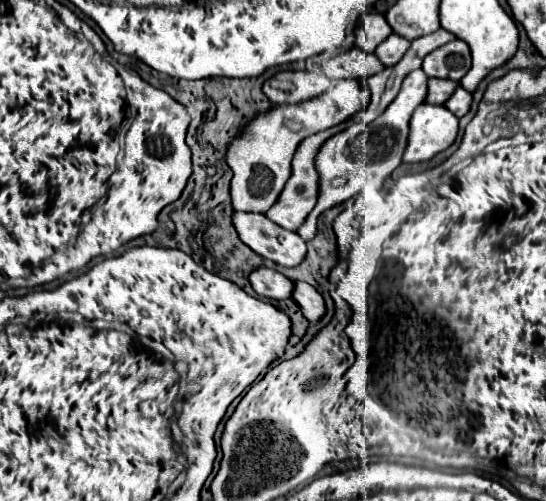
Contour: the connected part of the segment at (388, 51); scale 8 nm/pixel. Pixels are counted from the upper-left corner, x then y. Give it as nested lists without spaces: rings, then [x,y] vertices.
[[[390,34],[384,42],[380,42],[374,54],[384,66],[394,66],[404,56],[404,50],[408,50],[408,46],[410,42],[406,38],[400,38],[398,34]]]

